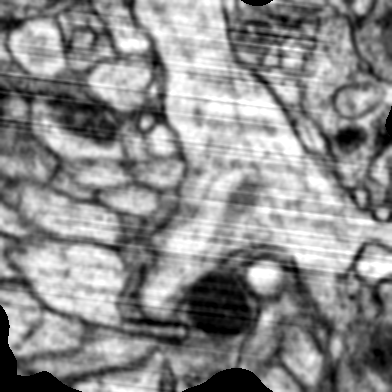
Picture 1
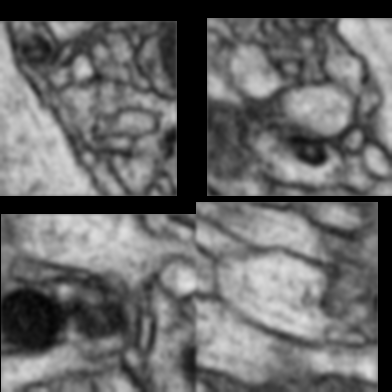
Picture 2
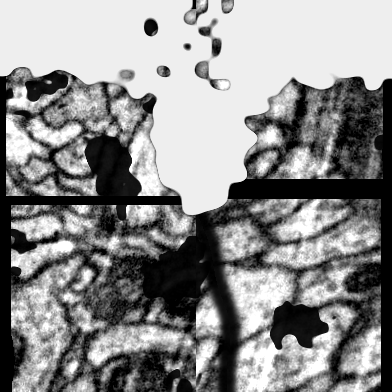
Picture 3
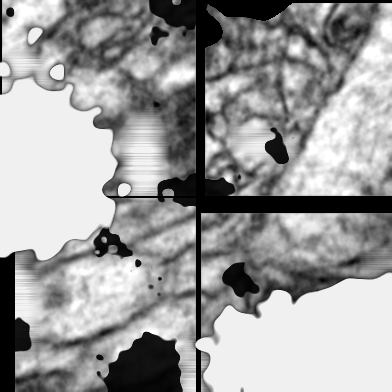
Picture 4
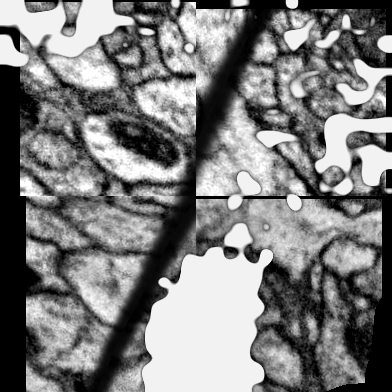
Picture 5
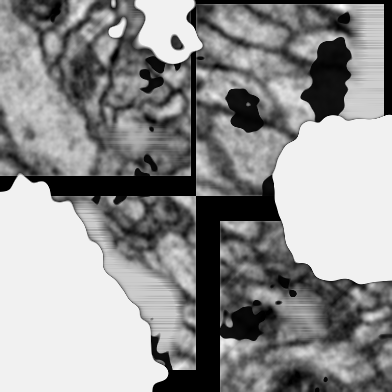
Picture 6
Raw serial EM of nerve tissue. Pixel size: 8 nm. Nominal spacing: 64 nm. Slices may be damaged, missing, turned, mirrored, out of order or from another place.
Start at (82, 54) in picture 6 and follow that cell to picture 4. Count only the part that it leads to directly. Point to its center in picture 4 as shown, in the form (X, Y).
(306, 109)

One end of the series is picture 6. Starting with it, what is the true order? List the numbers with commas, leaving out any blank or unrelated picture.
6, 3, 4, 2, 5, 1

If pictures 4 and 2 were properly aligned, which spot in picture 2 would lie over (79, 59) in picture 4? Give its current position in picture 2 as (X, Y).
(324, 77)

